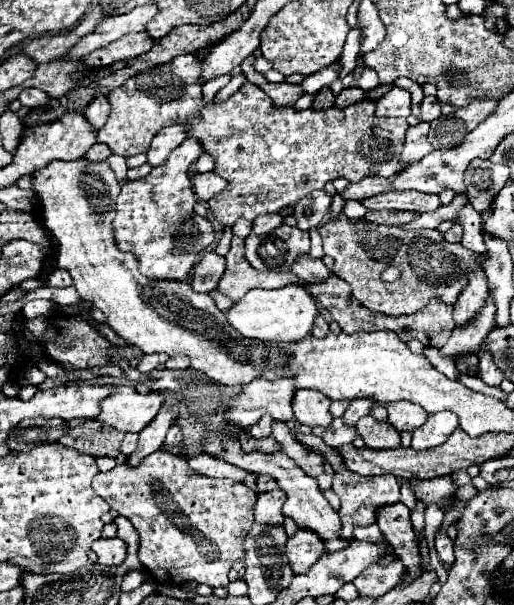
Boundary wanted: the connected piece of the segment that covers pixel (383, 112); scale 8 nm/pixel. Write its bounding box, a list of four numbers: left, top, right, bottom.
[376,87,411,117]

